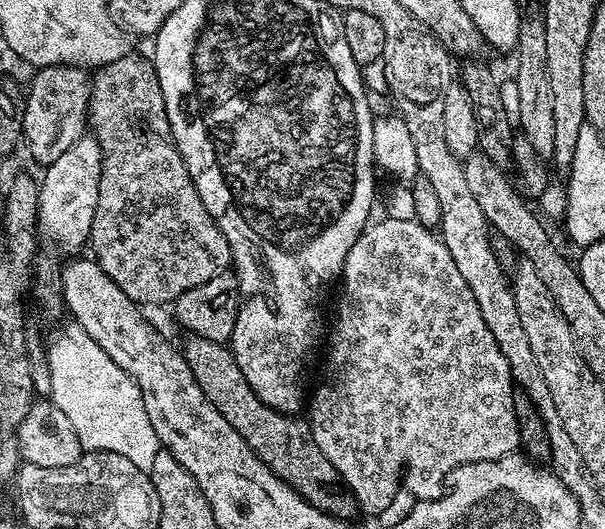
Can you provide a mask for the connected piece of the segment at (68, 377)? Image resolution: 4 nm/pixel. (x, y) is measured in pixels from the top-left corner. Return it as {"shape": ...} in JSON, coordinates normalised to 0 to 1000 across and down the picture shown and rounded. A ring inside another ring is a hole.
{"shape":[[[112,612],[78,652],[88,764],[111,784],[117,807],[124,807],[136,851],[195,856],[217,868],[223,883],[241,890],[251,887],[263,860],[263,836],[256,807],[250,807],[250,792],[243,792],[243,769],[230,732],[217,709],[205,705],[190,679],[183,679],[183,671],[137,626],[137,618]]]}

